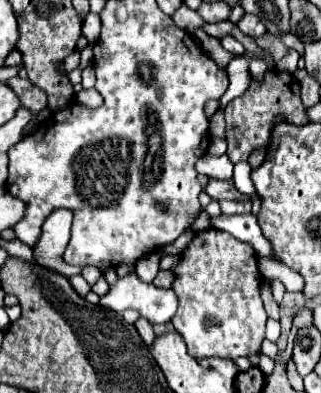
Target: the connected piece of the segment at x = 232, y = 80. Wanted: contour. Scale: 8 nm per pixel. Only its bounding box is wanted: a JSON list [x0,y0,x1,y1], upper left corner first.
[219,53,259,109]

